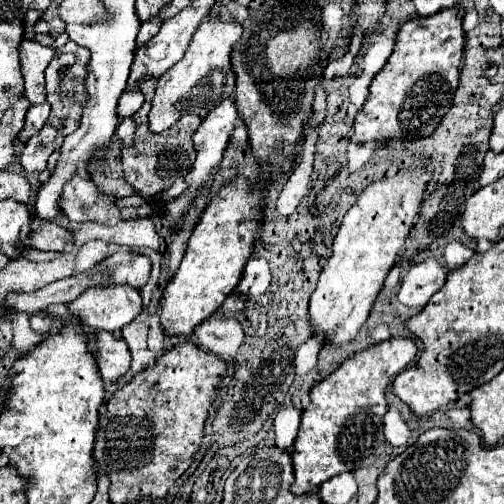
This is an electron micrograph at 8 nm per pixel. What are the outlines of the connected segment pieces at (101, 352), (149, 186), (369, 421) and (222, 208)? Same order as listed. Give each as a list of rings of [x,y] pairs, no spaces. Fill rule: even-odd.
[[[98,332],[96,334],[96,362],[98,362],[98,370],[100,370],[102,380],[116,382],[130,368],[130,350],[122,338],[118,340],[110,332]]]
[[[144,76],[140,80],[140,90],[146,96],[146,102],[142,108],[132,116],[136,120],[136,132],[134,132],[134,144],[126,146],[122,144],[122,168],[124,168],[124,180],[142,196],[142,198],[152,198],[160,194],[162,190],[170,188],[176,178],[184,178],[190,172],[190,166],[194,164],[194,144],[192,136],[198,130],[198,124],[202,122],[194,114],[186,114],[180,118],[172,128],[166,132],[154,134],[148,128],[148,112],[150,112],[150,102],[154,96],[154,88],[158,78],[154,76]]]
[[[390,338],[380,344],[372,344],[370,348],[344,360],[338,370],[334,370],[328,378],[324,378],[310,390],[310,406],[302,412],[300,432],[294,442],[294,452],[292,452],[294,476],[296,476],[296,482],[292,484],[294,494],[306,494],[336,474],[356,470],[358,466],[362,466],[362,462],[368,456],[376,454],[382,448],[384,444],[382,418],[388,410],[386,388],[414,360],[416,352],[418,348],[412,338]]]
[[[236,176],[206,206],[196,228],[192,230],[180,268],[164,290],[160,326],[164,328],[166,336],[192,334],[194,328],[210,318],[236,288],[246,260],[252,254],[252,242],[256,238],[258,222],[262,220],[260,192],[260,186],[250,186],[248,180]]]

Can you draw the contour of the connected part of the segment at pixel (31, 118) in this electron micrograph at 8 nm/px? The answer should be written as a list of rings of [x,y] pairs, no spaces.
[[[48,102],[34,104],[34,106],[28,110],[28,114],[26,114],[26,126],[24,126],[24,130],[20,132],[20,138],[26,142],[32,134],[36,134],[36,132],[44,126],[48,114],[50,114],[50,104],[48,104]]]

